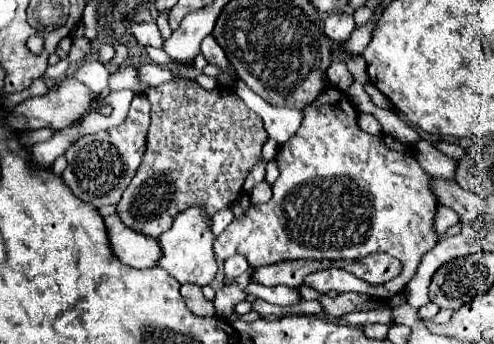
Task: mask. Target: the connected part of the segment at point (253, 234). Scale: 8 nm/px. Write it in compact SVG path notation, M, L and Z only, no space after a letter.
M333 86L325 88L323 94L305 108L299 130L289 142L281 144L275 156L279 178L273 182L273 198L261 206L251 206L243 218L235 218L223 230L215 240L217 258L225 260L239 252L249 260L251 268L259 268L283 260L355 260L375 252L385 252L403 264L401 274L387 284L369 284L347 270L323 270L305 278L305 284L313 284L313 288L321 292L359 292L381 300L389 300L407 286L421 262L421 256L437 244L437 234L433 232L437 198L431 188L431 178L417 164L413 150L393 136L369 136L359 128L357 116L359 112L353 108L349 98Z

